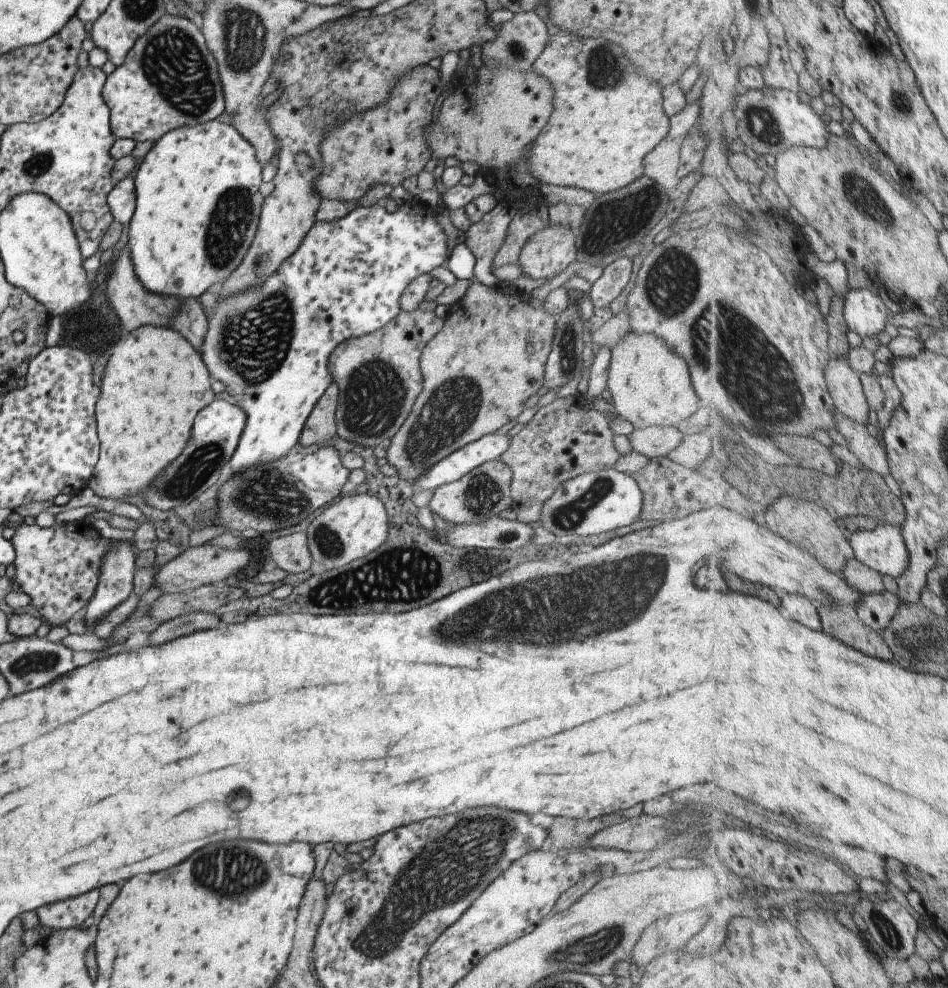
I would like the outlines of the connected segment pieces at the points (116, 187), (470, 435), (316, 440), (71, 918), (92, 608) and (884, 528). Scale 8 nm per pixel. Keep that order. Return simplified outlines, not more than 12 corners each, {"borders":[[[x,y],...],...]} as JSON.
{"borders":[[[123,177],[106,196],[112,220],[127,224],[134,211],[134,184]],[[473,283],[388,440],[409,478],[513,419],[555,315]],[[327,385],[305,419],[301,446],[323,444],[336,434],[338,388]],[[97,890],[37,910],[52,931],[79,927],[93,912]],[[112,540],[87,603],[87,631],[132,593],[131,544]],[[902,526],[851,534],[856,559],[896,579],[909,568]]]}

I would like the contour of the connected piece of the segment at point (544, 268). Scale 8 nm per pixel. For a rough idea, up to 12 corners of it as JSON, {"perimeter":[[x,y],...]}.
{"perimeter":[[548,223],[525,240],[520,270],[556,276],[575,260],[575,231]]}

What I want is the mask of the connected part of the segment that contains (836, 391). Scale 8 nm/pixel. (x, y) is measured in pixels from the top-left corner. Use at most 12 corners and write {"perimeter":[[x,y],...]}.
{"perimeter":[[831,358],[826,384],[836,408],[864,428],[871,414],[860,374]]}

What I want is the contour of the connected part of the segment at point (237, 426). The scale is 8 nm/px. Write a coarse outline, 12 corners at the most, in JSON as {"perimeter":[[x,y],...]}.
{"perimeter":[[213,399],[141,500],[168,511],[224,475],[245,413]]}

